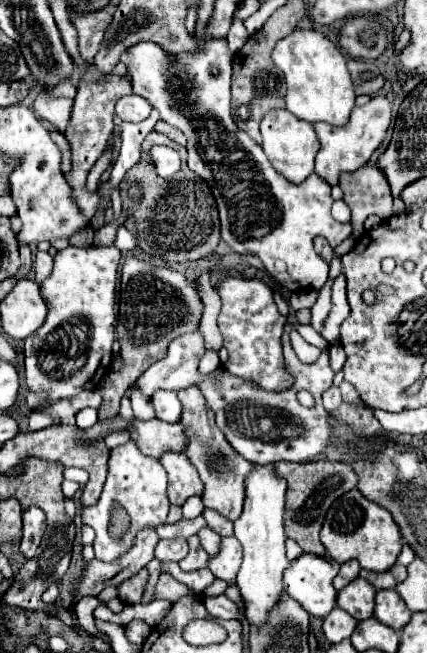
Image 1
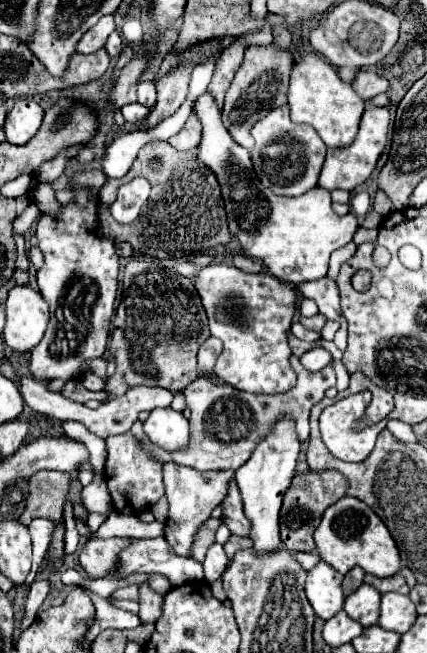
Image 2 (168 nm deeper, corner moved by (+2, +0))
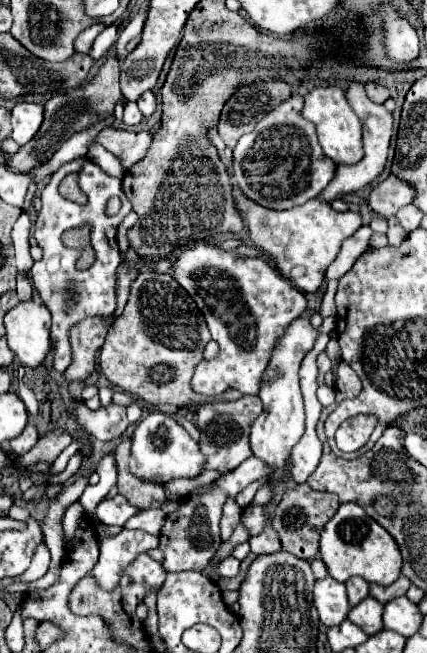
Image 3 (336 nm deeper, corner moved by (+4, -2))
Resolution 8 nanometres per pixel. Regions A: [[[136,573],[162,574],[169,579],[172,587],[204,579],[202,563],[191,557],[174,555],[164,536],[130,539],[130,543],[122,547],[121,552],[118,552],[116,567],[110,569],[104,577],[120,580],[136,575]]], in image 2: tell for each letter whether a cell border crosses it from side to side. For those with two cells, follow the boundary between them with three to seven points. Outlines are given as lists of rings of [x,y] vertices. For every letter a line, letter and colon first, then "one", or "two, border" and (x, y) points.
A: one

